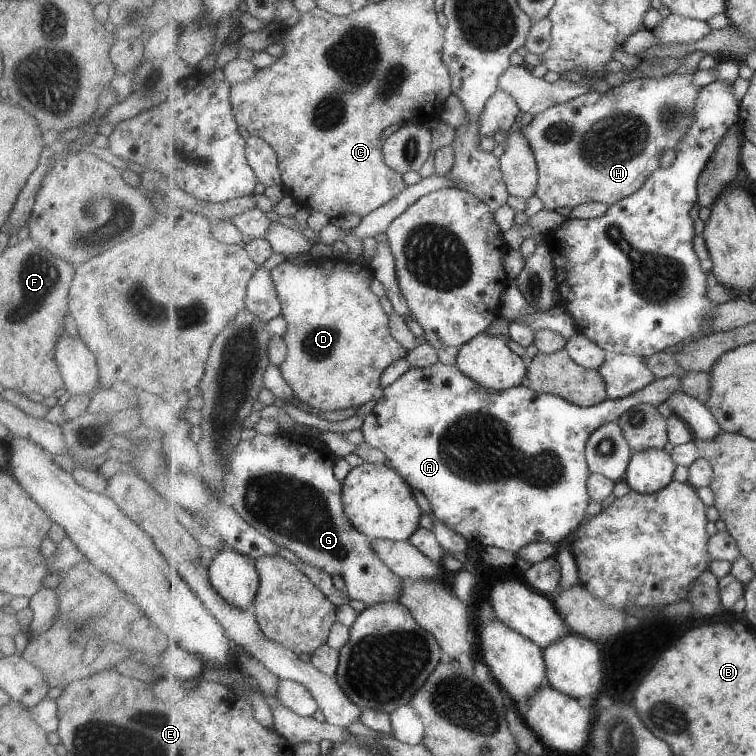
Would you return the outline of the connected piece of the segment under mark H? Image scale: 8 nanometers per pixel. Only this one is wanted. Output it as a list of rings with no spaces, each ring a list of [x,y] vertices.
[[[670,74],[663,78],[629,81],[610,87],[607,92],[591,91],[569,102],[552,106],[536,114],[531,124],[523,127],[523,136],[529,142],[540,172],[536,196],[547,210],[563,206],[571,208],[585,202],[602,202],[609,207],[619,200],[639,192],[643,184],[659,170],[659,158],[666,150],[677,150],[695,118],[695,104],[703,87],[693,84],[694,74]]]

